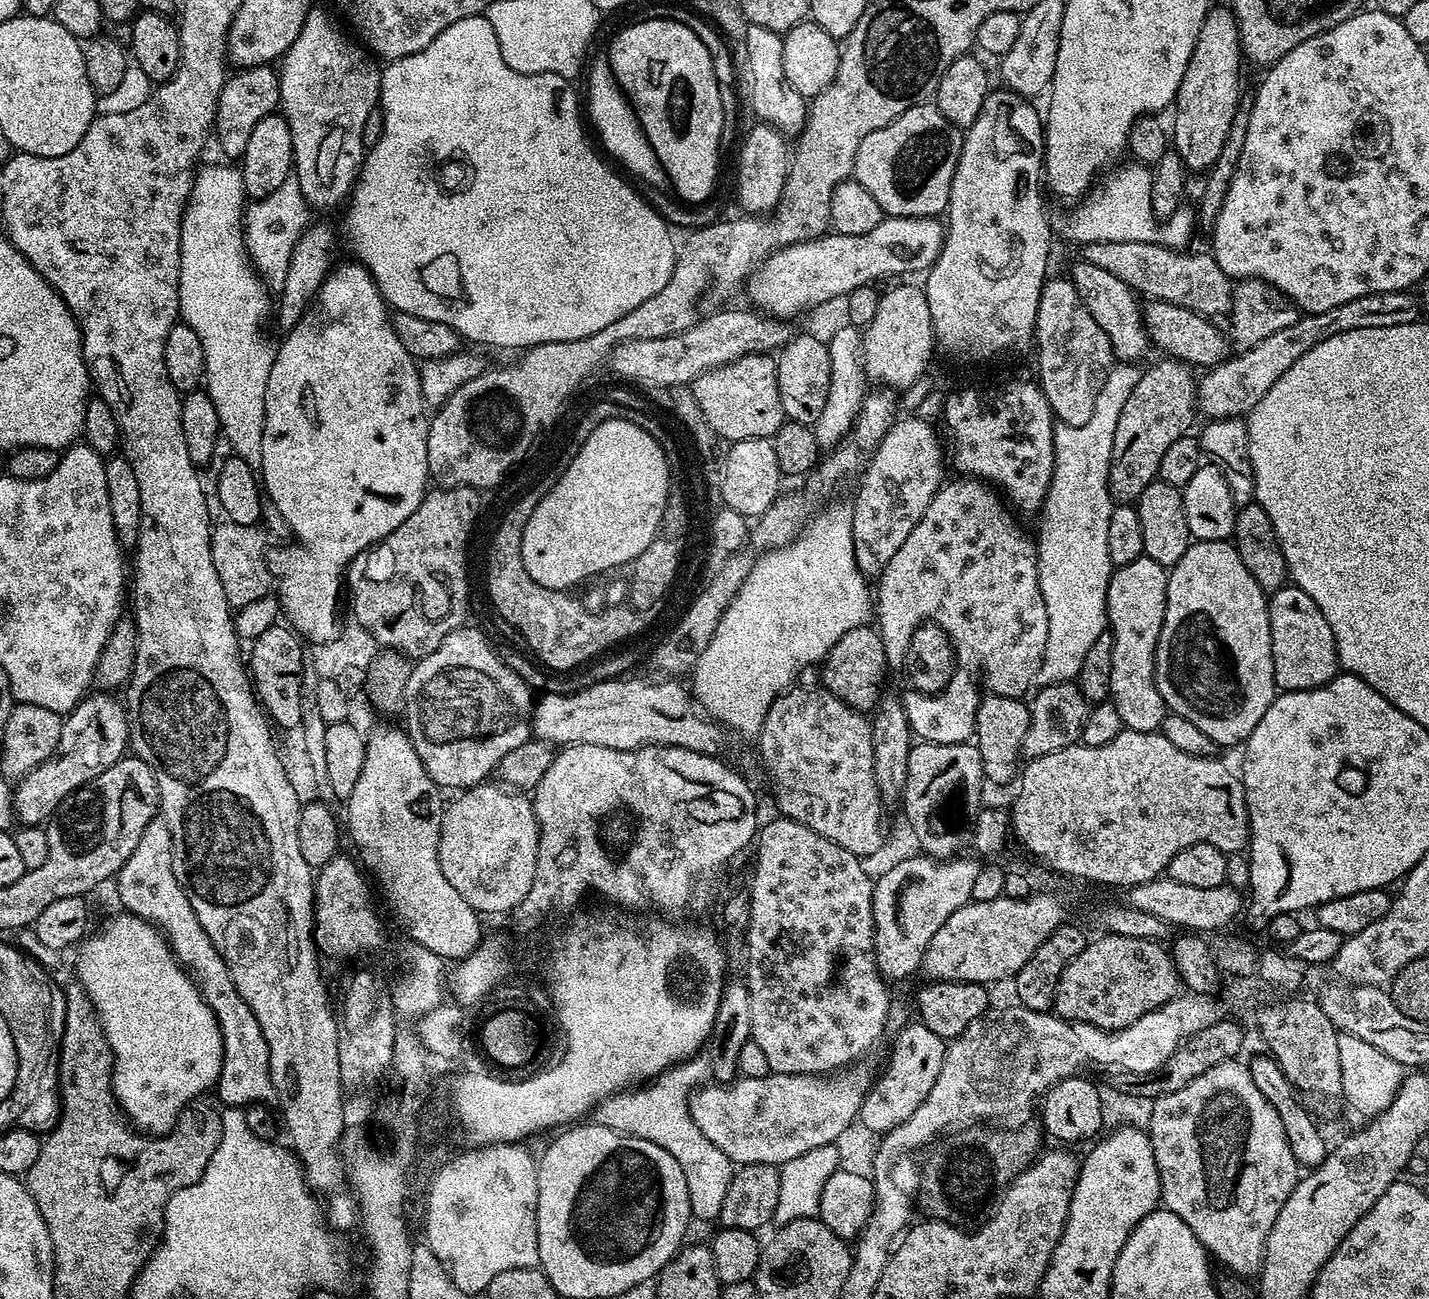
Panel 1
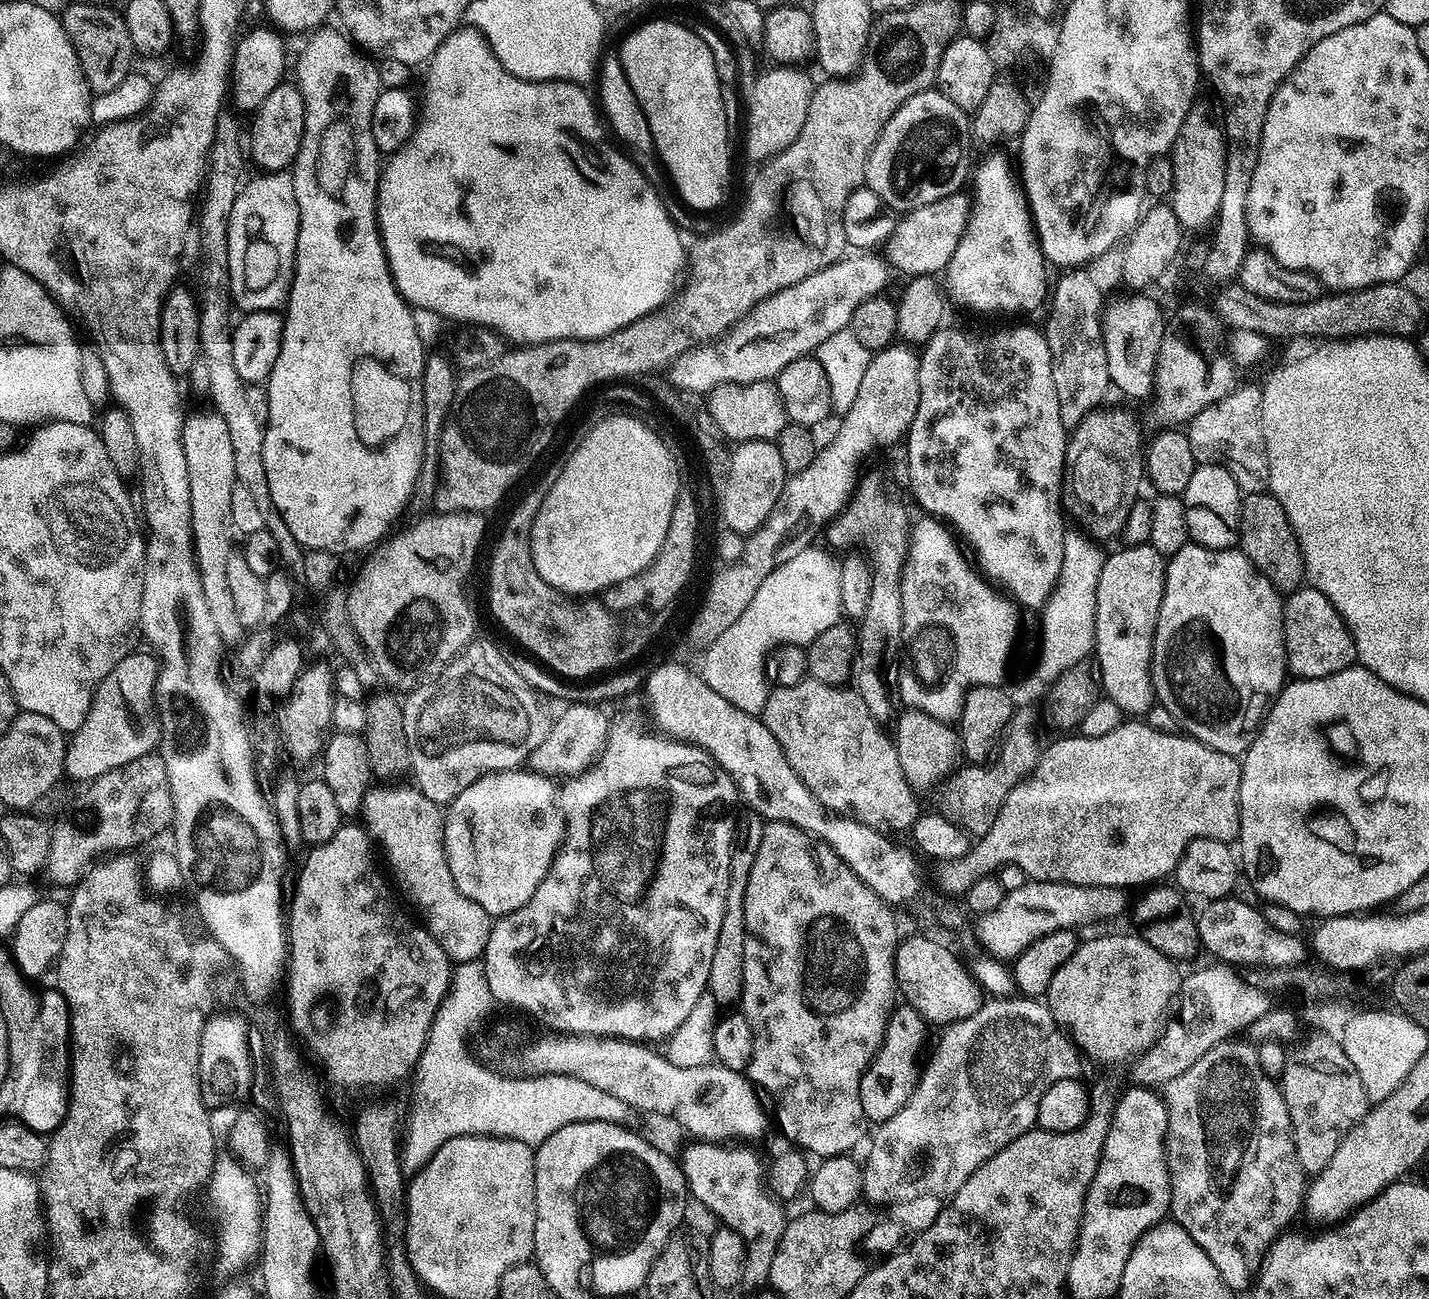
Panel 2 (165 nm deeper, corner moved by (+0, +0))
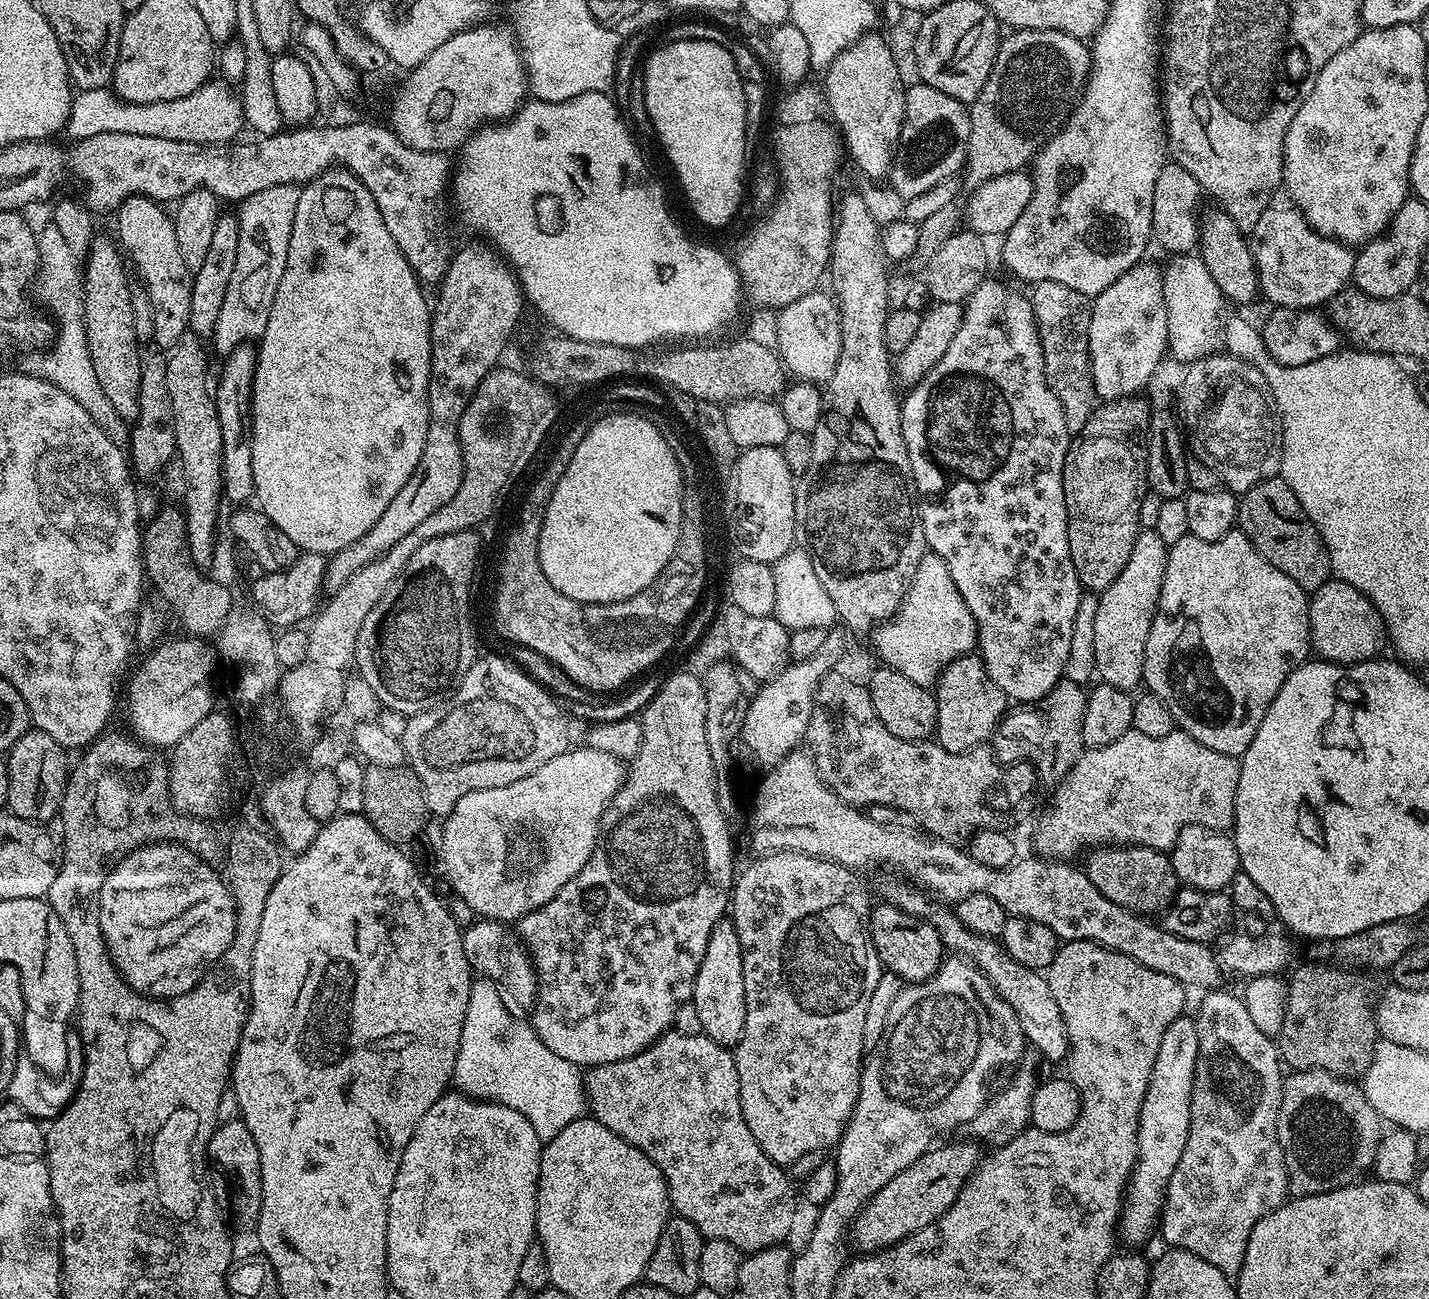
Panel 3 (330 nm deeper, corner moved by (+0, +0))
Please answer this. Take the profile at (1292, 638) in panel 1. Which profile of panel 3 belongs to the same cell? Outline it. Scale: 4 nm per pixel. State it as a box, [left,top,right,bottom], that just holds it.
[1308,578,1388,664]

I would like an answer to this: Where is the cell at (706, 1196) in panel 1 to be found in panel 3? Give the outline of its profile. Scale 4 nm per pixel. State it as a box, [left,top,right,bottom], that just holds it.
[452,978,585,1142]

